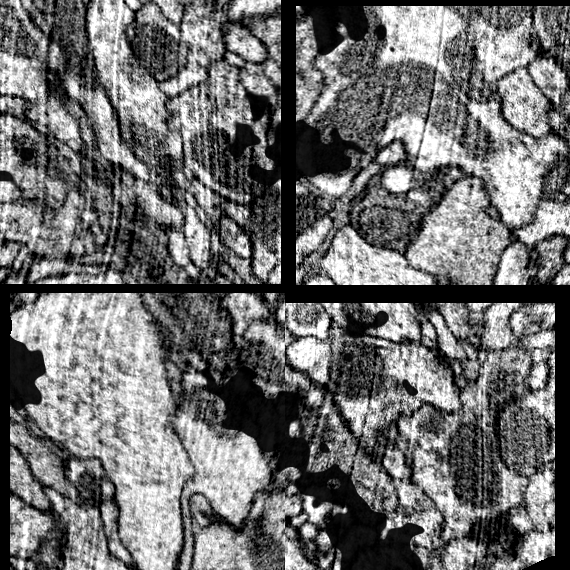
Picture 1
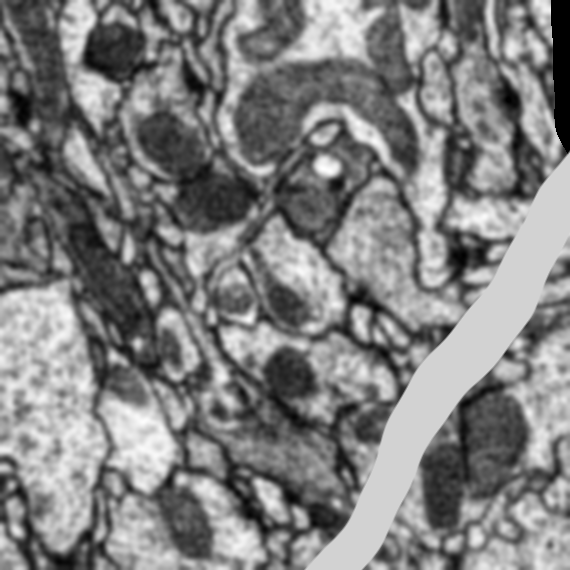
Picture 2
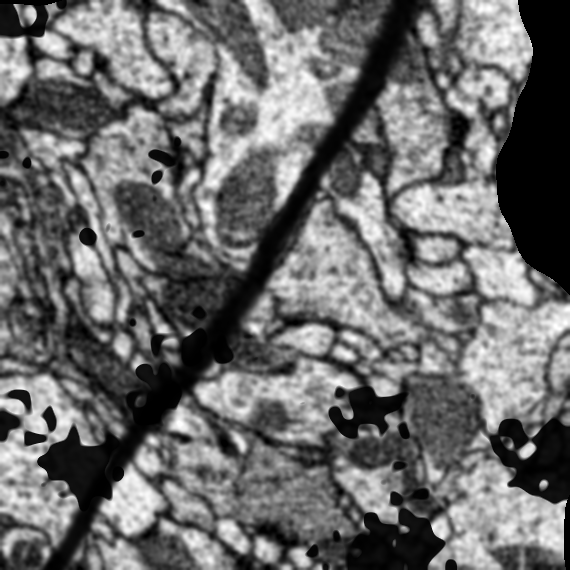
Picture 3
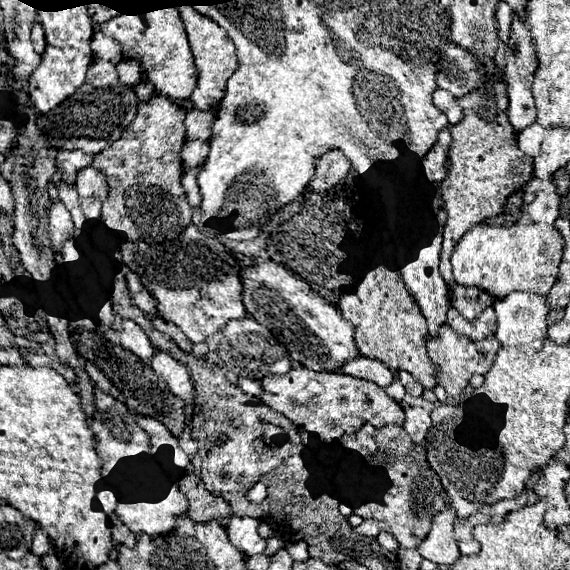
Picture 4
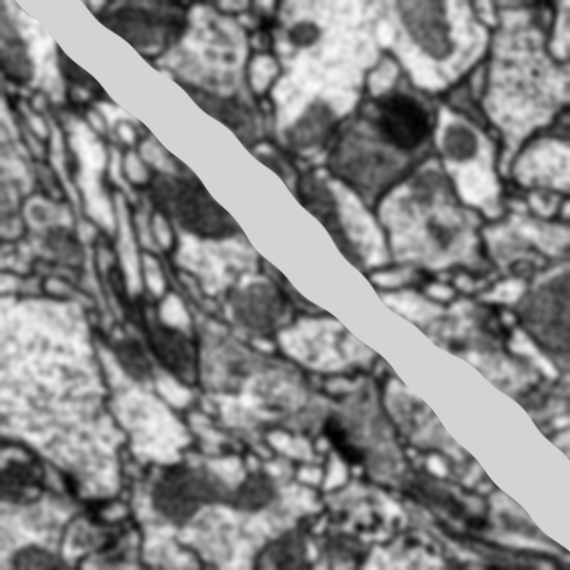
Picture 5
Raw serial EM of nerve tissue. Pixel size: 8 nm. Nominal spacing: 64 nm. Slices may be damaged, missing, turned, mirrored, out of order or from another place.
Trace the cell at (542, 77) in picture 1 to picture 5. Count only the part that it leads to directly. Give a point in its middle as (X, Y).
(484, 10)

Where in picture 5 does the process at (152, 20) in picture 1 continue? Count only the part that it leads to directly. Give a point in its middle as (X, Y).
(147, 23)

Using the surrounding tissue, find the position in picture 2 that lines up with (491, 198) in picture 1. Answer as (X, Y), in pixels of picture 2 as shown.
(406, 188)

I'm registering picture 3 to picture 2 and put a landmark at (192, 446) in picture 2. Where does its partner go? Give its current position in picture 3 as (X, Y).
(181, 505)

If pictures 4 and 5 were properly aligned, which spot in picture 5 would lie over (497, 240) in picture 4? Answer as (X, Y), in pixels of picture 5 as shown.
(564, 150)

